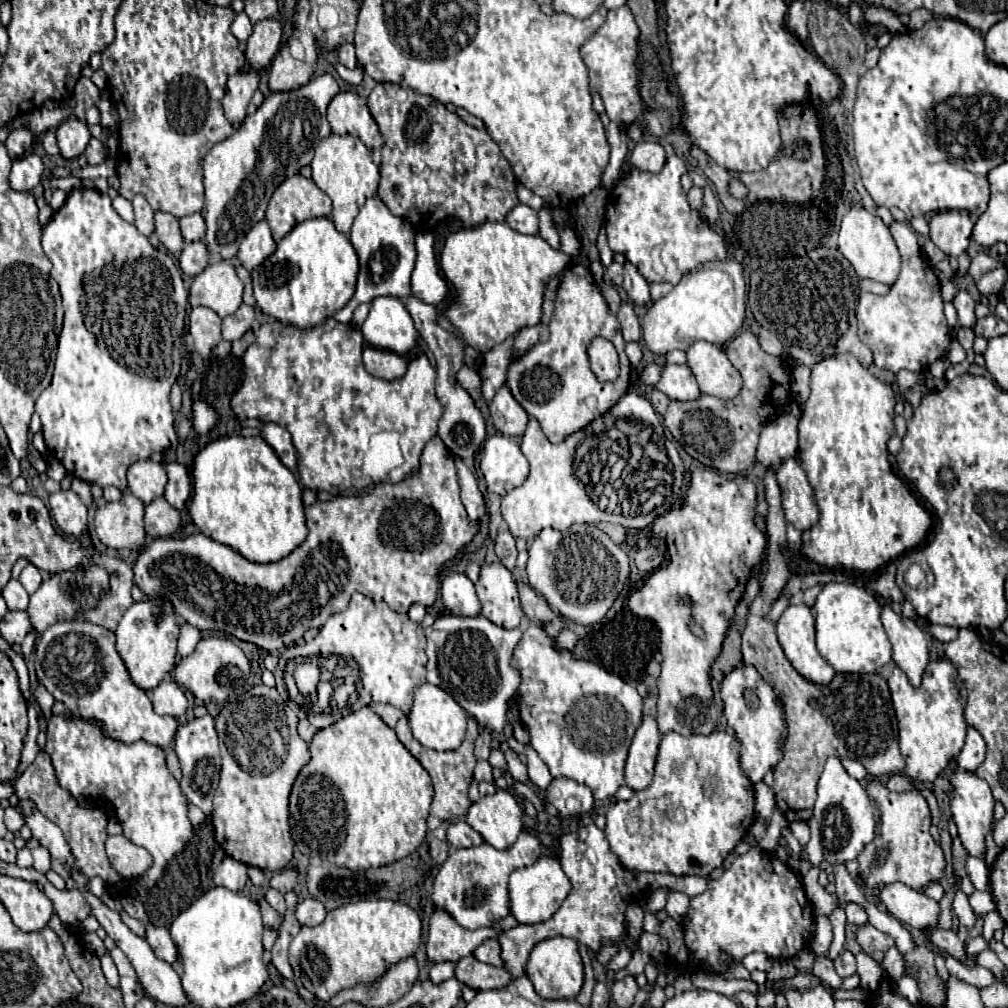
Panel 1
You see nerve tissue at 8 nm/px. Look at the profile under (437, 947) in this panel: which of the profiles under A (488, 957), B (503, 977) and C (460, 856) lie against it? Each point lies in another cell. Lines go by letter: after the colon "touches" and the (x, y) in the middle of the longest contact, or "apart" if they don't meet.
A: touches (483, 941)
B: touches (463, 957)
C: touches (459, 923)

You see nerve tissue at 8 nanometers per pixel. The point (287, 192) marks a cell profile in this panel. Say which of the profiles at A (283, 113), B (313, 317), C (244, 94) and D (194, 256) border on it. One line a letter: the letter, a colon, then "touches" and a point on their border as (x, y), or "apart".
A: touches (270, 198)
B: touches (302, 221)
C: apart
D: apart

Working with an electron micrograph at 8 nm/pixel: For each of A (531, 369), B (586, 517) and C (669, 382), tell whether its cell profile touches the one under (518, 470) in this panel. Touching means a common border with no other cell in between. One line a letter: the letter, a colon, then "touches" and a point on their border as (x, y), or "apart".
A: apart
B: touches (528, 472)
C: apart

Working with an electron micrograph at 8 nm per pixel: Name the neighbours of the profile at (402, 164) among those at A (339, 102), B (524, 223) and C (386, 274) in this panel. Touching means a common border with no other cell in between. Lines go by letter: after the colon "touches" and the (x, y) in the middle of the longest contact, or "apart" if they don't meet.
A: touches (376, 123)
B: touches (510, 210)
C: touches (396, 215)

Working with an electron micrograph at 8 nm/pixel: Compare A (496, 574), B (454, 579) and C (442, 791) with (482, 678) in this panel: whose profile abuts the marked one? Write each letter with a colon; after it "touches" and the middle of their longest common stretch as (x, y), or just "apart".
A: touches (499, 625)
B: touches (461, 616)
C: touches (476, 720)

